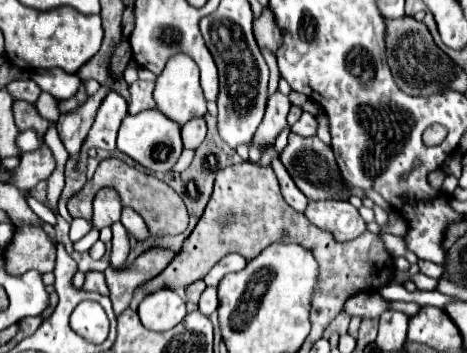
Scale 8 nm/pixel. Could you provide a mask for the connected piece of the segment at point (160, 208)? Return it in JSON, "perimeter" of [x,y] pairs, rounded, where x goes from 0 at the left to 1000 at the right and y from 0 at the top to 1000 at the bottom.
{"perimeter":[[[231,445],[218,450],[201,501],[188,507],[188,518],[146,564],[146,598],[154,615],[180,615],[180,620],[197,620],[197,569],[201,552],[218,535],[218,530],[240,530],[248,535],[261,586],[287,586],[287,598],[313,626],[321,660],[330,671],[347,671],[347,666],[377,666],[390,660],[403,643],[403,598],[398,581],[390,569],[390,558],[351,513],[334,507],[330,496],[313,496],[308,484],[296,484],[291,473],[270,467],[266,456],[248,450],[248,445]]]}

